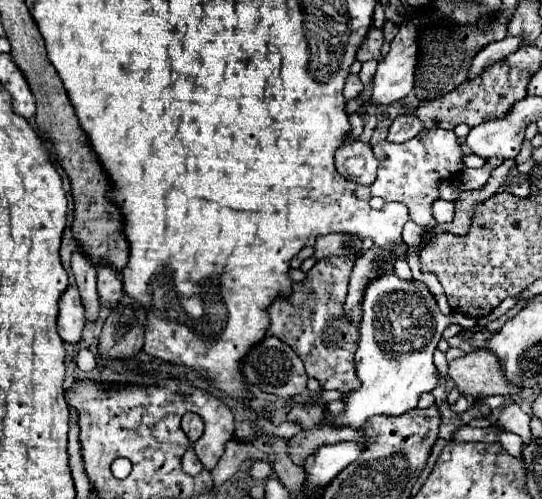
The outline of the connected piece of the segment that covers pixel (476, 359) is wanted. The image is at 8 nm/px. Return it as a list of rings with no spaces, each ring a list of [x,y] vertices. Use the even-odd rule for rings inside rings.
[[[479,348],[471,354],[465,354],[463,358],[453,360],[449,364],[449,376],[461,392],[471,394],[475,400],[483,400],[491,394],[521,394],[519,386],[507,382],[497,356],[487,348]]]

